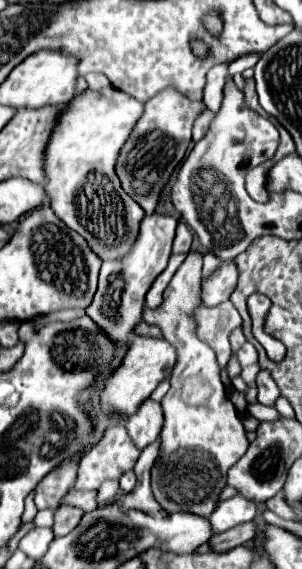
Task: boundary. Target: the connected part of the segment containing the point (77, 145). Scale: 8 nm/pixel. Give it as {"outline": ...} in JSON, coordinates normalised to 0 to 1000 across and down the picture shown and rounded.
{"outline":[[[341,155],[281,158],[215,179],[195,211],[162,239],[142,267],[142,334],[182,376],[248,408],[262,408],[295,436],[334,457],[394,457],[434,443],[460,415],[460,394],[480,380],[401,330],[381,309],[381,274],[414,253],[447,211],[460,211],[474,183],[407,158]]]}

